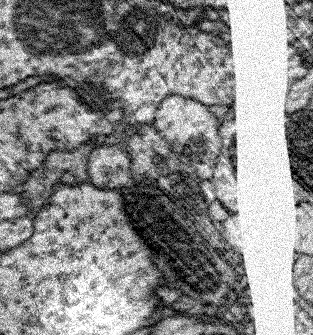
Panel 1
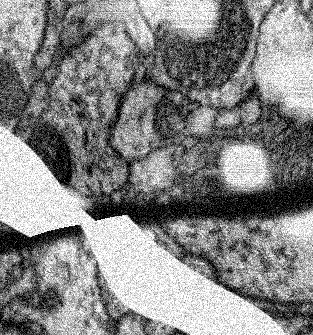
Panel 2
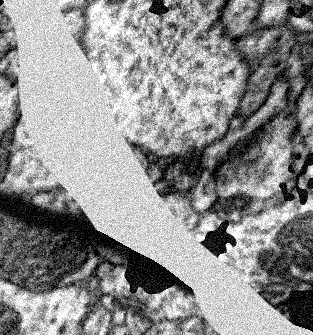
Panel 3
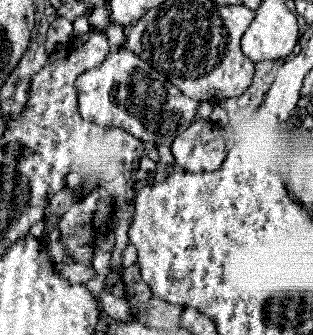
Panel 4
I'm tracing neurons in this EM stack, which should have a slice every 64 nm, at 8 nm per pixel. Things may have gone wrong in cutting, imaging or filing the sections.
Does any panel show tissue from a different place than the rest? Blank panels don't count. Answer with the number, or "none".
none

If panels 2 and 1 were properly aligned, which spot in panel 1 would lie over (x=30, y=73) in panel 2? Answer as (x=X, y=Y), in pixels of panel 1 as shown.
(x=190, y=3)

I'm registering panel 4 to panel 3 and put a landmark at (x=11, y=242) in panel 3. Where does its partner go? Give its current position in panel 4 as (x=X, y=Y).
(x=209, y=26)

